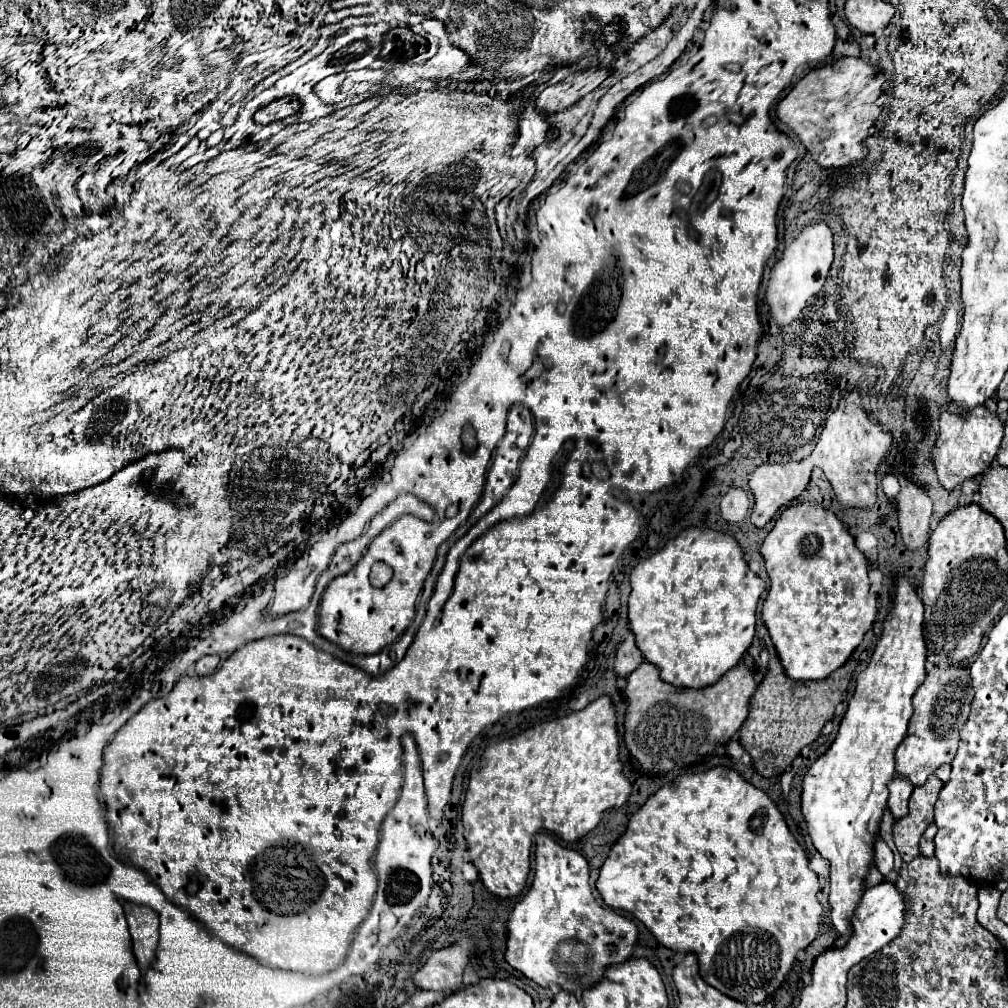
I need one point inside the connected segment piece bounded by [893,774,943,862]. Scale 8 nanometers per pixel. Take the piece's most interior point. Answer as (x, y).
(907, 831)

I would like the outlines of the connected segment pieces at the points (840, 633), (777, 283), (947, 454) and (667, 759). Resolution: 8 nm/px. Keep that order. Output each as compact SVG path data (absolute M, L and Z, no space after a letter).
M801 502L785 508L765 538L761 554L771 578L761 614L785 674L789 674L793 680L821 680L829 676L845 664L877 616L877 598L869 590L871 582L867 556L855 546L855 540L845 524L831 510L813 502Z
M823 222L803 228L801 234L783 250L783 256L771 270L767 294L765 294L765 302L769 304L771 316L775 318L779 328L787 326L793 318L797 318L793 314L801 312L805 302L813 294L819 294L819 290L825 284L831 262L833 262L833 234L829 226Z
M977 406L967 414L943 412L939 420L939 434L931 448L931 462L943 488L953 490L969 478L983 474L997 456L1003 438L1003 424L985 406Z
M743 660L703 690L671 686L659 678L655 664L641 662L641 666L627 676L625 696L629 708L625 714L625 744L647 772L665 774L675 766L691 766L711 754L717 744L735 736L747 718L749 698L755 690L757 682Z

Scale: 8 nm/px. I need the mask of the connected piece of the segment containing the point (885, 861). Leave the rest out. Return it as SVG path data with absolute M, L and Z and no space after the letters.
M883 840L875 842L875 866L883 876L889 876L893 872L893 852Z

